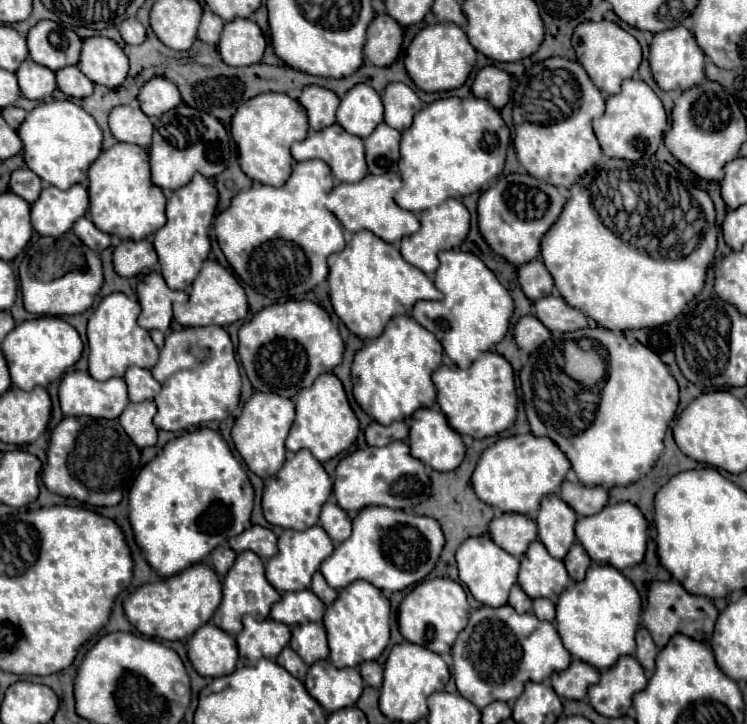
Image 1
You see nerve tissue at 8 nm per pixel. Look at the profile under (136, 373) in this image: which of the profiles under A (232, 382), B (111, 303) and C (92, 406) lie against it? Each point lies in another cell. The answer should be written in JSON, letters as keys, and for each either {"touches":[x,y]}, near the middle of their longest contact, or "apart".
{"A":{"touches":[157,382]},"B":{"touches":[135,366]},"C":{"touches":[126,389]}}

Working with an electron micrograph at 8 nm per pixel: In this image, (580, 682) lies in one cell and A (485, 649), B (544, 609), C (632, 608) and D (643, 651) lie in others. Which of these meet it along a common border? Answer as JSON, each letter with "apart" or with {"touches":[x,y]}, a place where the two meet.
{"A":{"touches":[561,670]},"B":"apart","C":{"touches":[587,662]},"D":"apart"}

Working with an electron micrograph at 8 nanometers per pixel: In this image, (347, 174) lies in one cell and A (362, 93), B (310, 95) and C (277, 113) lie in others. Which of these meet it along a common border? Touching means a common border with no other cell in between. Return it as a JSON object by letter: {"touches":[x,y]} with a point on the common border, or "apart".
{"A":{"touches":[349,131]},"B":{"touches":[323,127]},"C":{"touches":[295,141]}}

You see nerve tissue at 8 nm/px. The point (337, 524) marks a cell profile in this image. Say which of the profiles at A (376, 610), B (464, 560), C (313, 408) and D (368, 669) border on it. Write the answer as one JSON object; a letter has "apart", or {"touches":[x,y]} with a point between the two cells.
{"A":"apart","B":"apart","C":"apart","D":"apart"}

